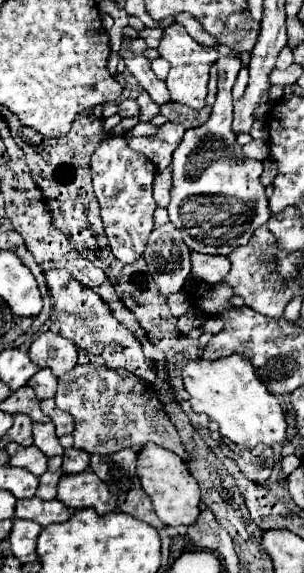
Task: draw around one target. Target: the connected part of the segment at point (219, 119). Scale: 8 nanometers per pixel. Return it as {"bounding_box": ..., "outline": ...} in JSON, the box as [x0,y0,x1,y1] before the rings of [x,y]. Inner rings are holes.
{"bounding_box":[168,57,272,251],"outline":[[[228,57],[224,61],[218,61],[216,67],[218,67],[218,97],[212,107],[212,115],[204,125],[186,131],[184,141],[180,143],[180,149],[176,149],[174,159],[172,159],[174,181],[170,189],[168,213],[170,213],[170,221],[180,229],[184,243],[192,251],[214,251],[216,243],[220,243],[218,239],[224,239],[228,251],[232,251],[236,245],[244,245],[244,241],[248,241],[248,237],[272,217],[270,207],[268,207],[268,197],[264,193],[264,185],[260,183],[262,161],[246,159],[242,153],[242,147],[236,141],[230,141],[222,147],[222,135],[234,135],[232,131],[232,85],[240,71],[240,59]],[[190,229],[200,229],[198,237],[194,237],[196,233],[190,233]]]}

